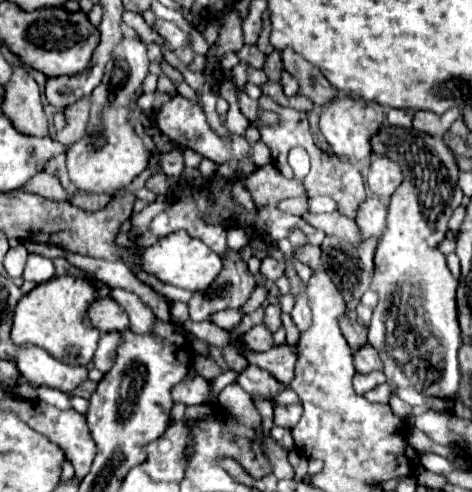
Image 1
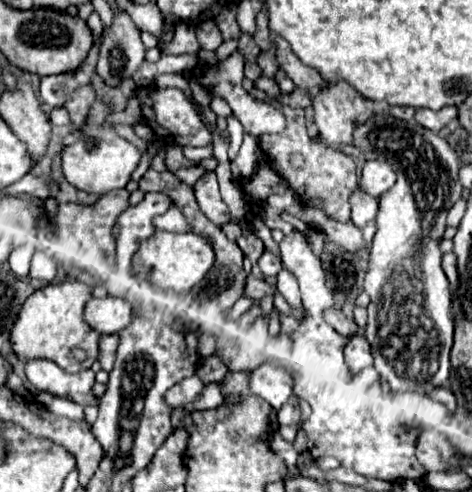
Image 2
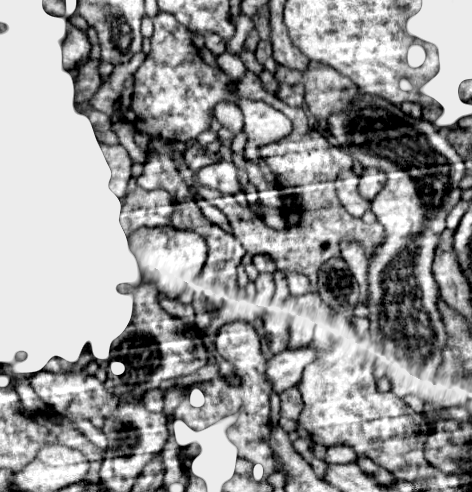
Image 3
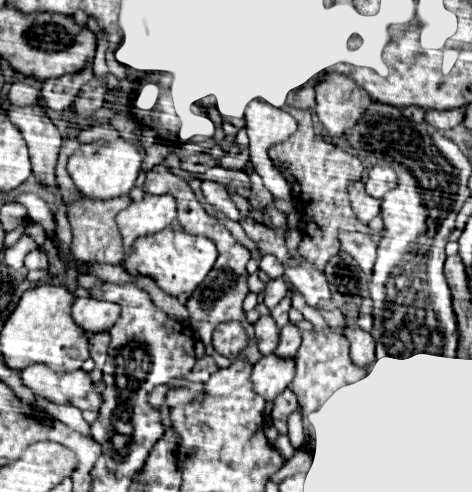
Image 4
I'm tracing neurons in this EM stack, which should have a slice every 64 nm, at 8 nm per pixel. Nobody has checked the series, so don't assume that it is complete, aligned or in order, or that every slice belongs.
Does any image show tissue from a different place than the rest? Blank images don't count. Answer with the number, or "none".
none

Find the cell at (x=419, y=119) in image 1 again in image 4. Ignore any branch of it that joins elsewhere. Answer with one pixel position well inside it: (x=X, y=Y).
(x=444, y=120)

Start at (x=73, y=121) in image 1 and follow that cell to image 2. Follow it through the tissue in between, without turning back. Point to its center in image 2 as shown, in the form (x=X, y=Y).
(x=82, y=101)

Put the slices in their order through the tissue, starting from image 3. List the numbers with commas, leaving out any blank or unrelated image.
3, 4, 2, 1

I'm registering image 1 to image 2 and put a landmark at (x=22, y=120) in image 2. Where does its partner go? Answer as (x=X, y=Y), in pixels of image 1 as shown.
(x=27, y=122)

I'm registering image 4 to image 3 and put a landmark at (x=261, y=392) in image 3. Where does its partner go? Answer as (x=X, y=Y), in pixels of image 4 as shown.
(x=255, y=390)

